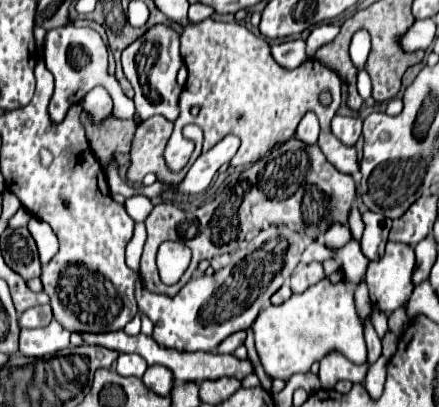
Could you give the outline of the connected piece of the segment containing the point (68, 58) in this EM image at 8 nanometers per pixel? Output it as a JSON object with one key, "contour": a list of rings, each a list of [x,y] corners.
{"contour":[[[65,25],[59,29],[47,31],[47,35],[45,35],[45,65],[55,77],[55,93],[49,103],[49,117],[53,123],[61,123],[67,109],[73,105],[73,101],[77,103],[95,85],[103,85],[109,91],[109,95],[113,99],[115,117],[133,119],[136,113],[134,102],[125,97],[117,79],[107,73],[107,47],[95,29]]]}

